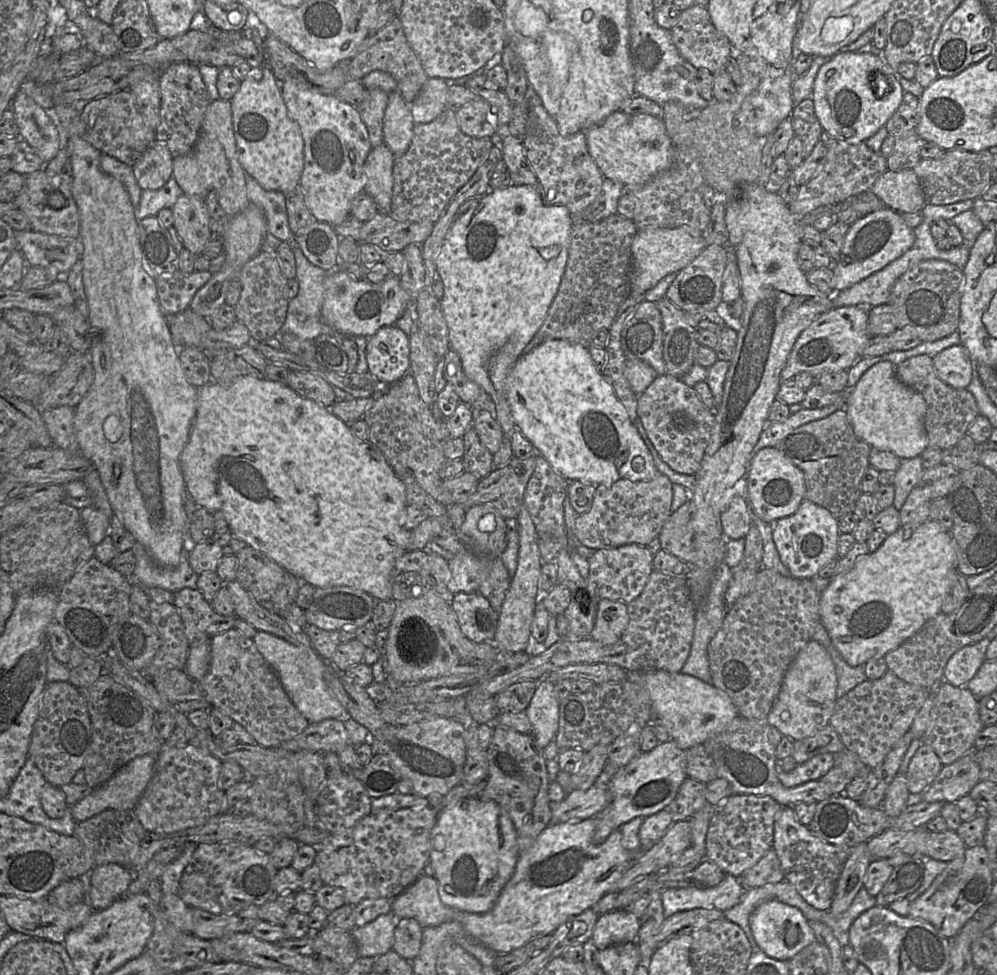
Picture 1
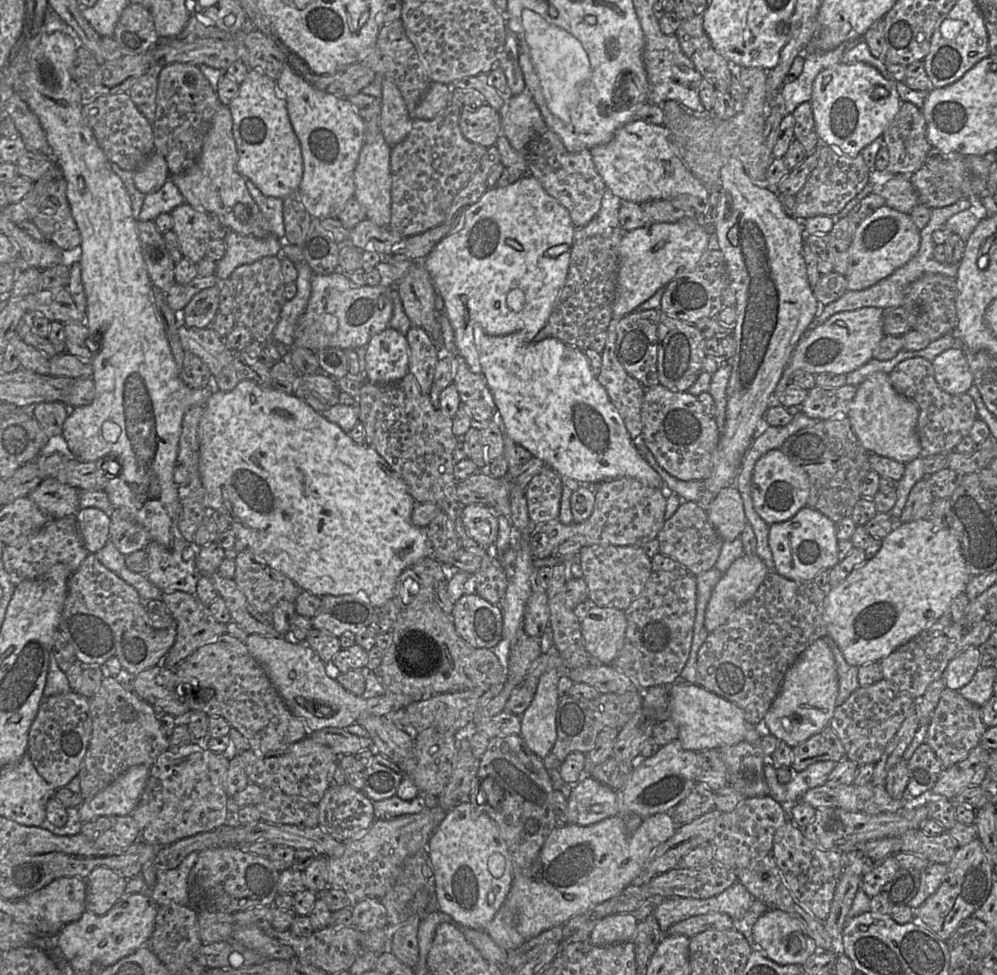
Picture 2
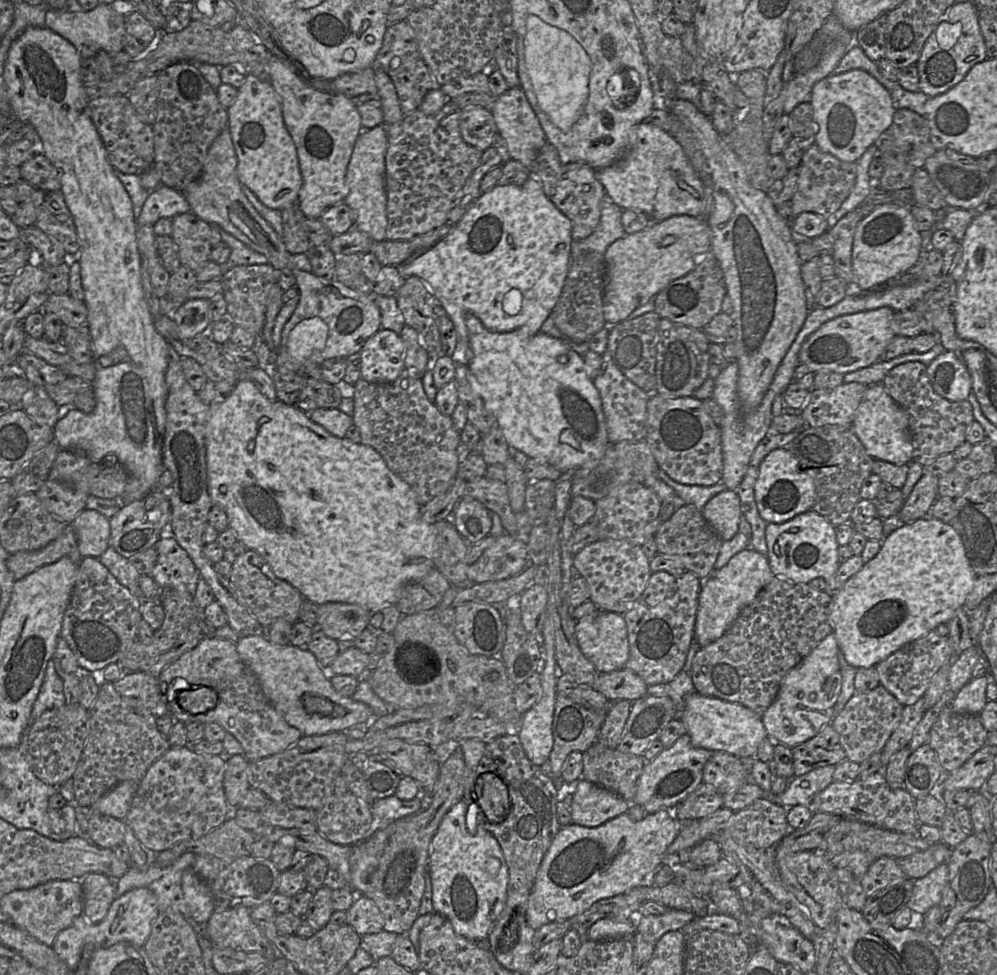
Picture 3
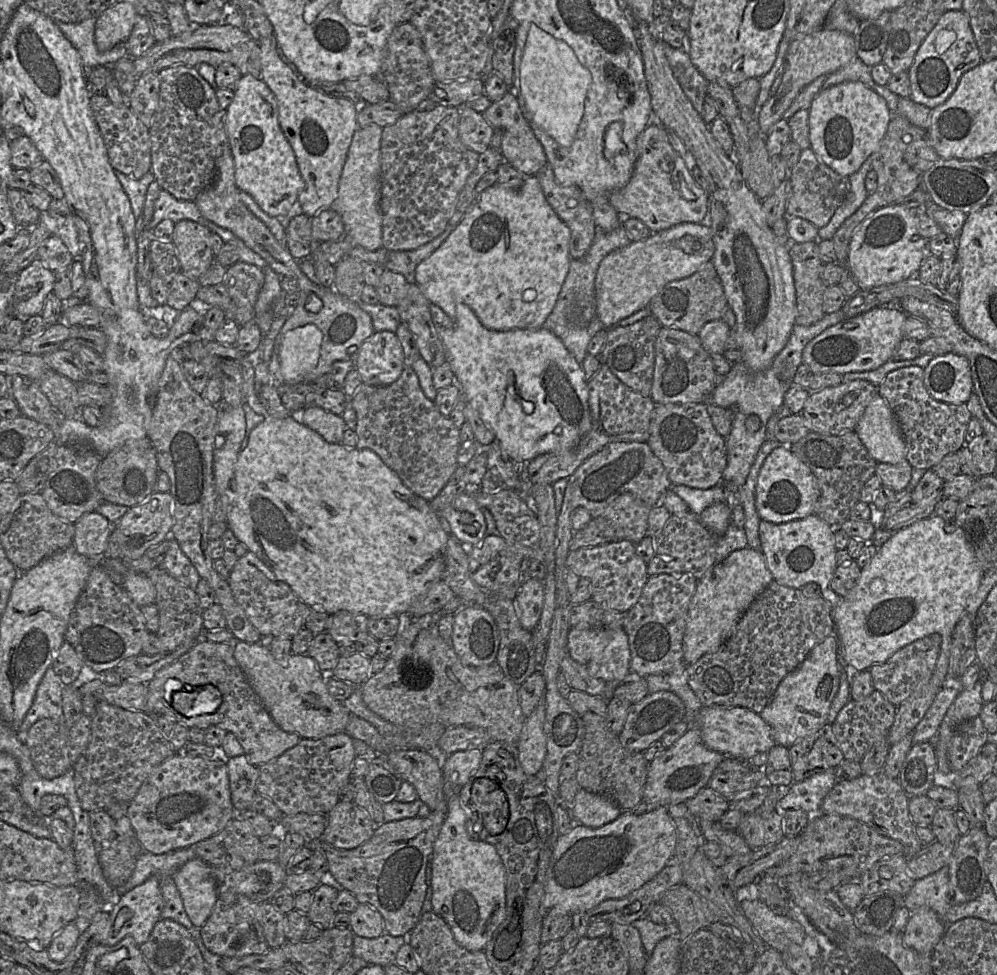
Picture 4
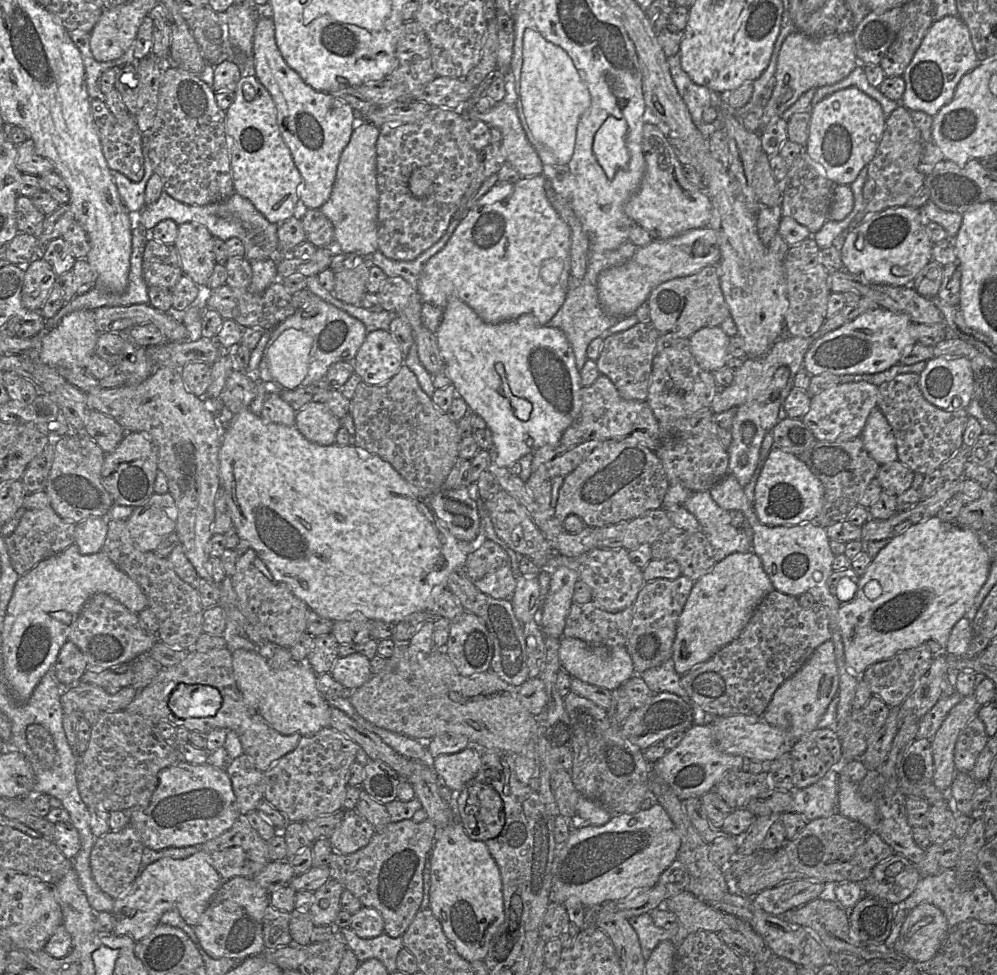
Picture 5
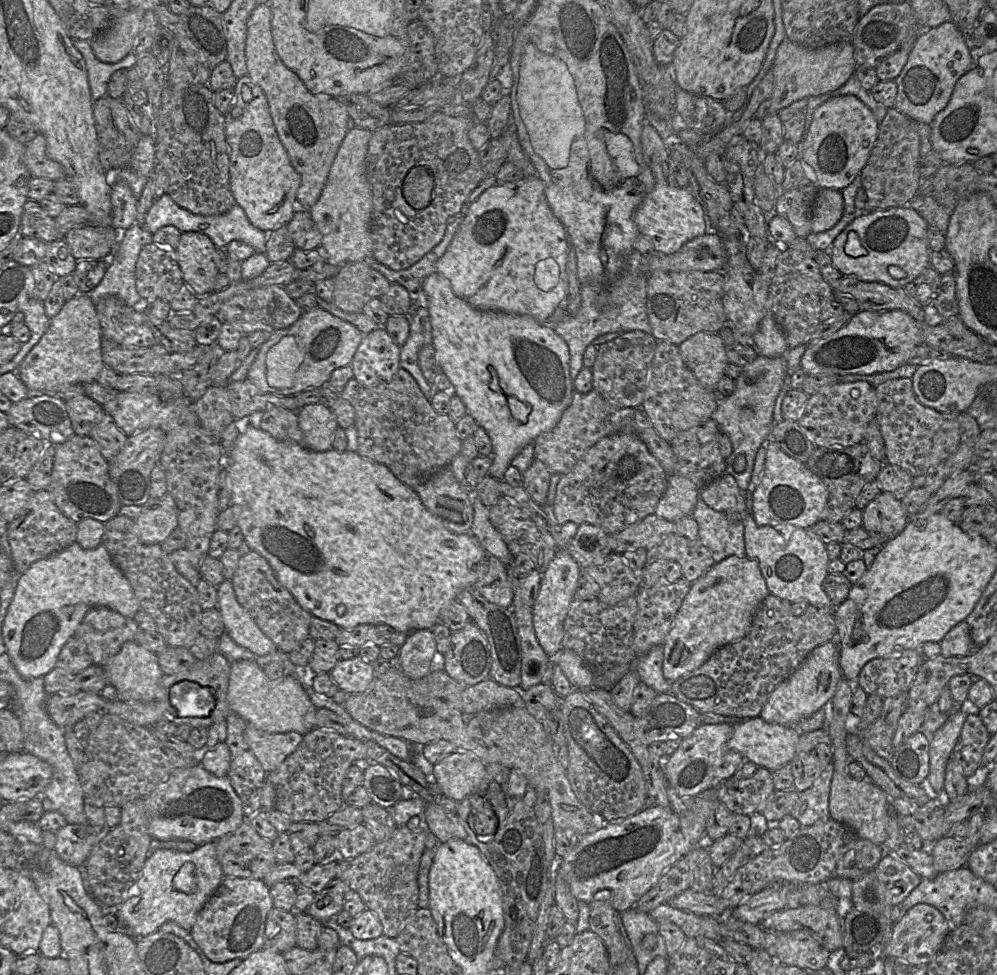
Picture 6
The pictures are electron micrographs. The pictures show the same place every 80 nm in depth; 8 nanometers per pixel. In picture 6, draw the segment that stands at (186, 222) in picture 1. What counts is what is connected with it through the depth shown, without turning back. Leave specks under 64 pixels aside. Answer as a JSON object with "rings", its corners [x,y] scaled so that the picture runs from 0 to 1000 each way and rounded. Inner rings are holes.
{"rings":[[[182,238],[177,255],[185,290],[198,305],[215,299],[219,282],[217,252],[206,240]]]}

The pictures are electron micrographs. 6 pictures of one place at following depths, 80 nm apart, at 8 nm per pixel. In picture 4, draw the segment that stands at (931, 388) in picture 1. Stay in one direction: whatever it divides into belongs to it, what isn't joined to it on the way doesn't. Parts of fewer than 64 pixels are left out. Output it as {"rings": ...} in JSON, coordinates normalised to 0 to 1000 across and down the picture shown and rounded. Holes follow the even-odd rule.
{"rings":[[[916,374],[893,382],[881,396],[881,404],[894,418],[910,457],[909,472],[916,480],[931,482],[949,467],[959,465],[968,455],[968,444],[975,426],[970,414],[957,415],[943,412],[934,407],[927,396],[927,378]]]}

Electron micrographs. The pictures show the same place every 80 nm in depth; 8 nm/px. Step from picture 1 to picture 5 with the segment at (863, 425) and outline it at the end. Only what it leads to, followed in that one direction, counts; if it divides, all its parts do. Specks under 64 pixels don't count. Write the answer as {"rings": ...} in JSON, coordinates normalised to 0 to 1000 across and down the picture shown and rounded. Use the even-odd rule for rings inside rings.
{"rings":[[[881,417],[874,422],[864,449],[872,467],[882,477],[901,472],[896,441]]]}

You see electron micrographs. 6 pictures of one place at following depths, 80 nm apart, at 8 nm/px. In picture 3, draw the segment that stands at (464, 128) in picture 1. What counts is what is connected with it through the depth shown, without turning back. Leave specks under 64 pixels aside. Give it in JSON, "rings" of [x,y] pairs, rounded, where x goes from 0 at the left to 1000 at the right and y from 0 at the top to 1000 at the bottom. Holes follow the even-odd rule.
{"rings":[[[491,111],[464,112],[460,131],[464,144],[483,156],[496,146],[498,129]]]}

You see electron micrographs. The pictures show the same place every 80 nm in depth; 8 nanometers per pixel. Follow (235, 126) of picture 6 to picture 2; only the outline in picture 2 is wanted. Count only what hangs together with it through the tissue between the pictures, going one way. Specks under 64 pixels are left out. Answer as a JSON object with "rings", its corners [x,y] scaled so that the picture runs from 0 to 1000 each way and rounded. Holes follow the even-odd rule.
{"rings":[[[252,70],[229,110],[233,118],[234,139],[239,157],[239,176],[269,202],[284,204],[300,194],[304,181],[302,150],[277,83],[261,70]]]}

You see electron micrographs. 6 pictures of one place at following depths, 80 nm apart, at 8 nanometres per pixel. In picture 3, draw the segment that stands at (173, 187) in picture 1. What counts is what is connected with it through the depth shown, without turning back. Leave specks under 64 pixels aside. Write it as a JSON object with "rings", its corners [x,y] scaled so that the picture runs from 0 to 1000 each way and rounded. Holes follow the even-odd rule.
{"rings":[[[160,189],[149,197],[138,223],[138,231],[152,230],[154,232],[160,224],[174,224],[179,219],[192,216],[192,211],[183,197]]]}

